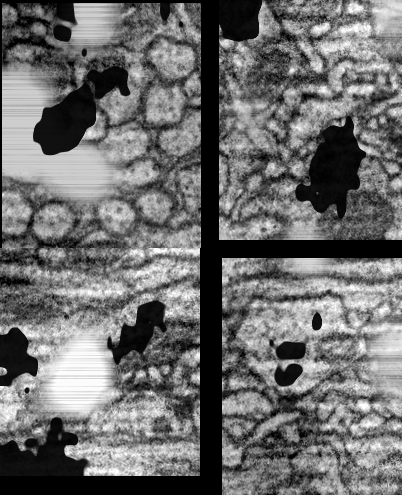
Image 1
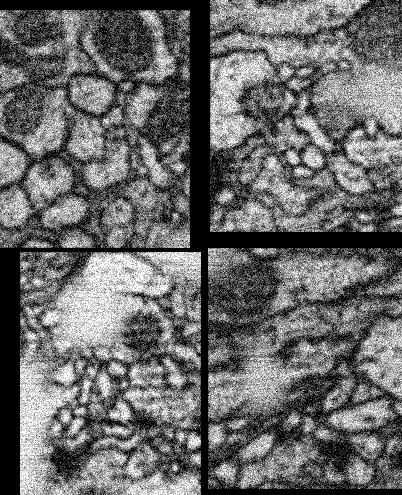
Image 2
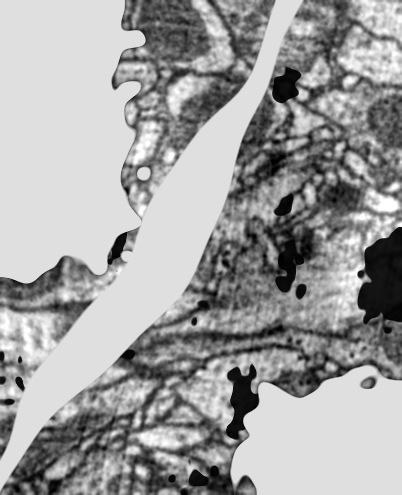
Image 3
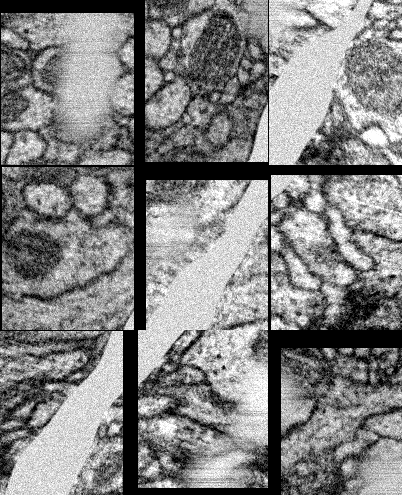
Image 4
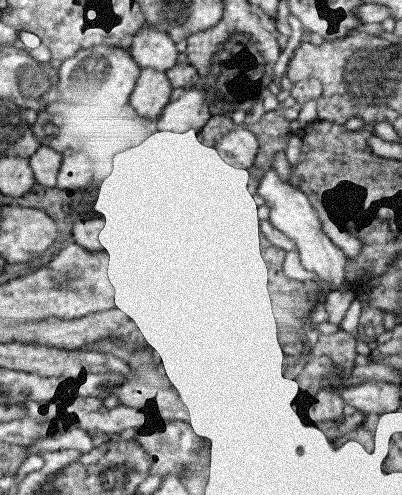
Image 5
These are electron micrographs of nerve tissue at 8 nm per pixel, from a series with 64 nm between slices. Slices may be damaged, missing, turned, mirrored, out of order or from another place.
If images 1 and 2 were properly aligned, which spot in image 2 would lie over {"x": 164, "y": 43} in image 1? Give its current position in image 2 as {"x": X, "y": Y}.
{"x": 81, "y": 81}

